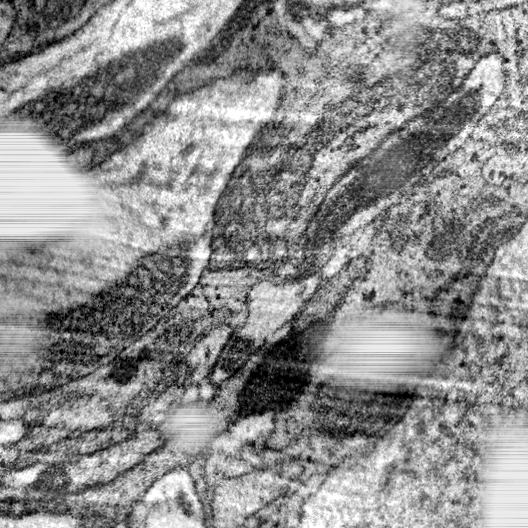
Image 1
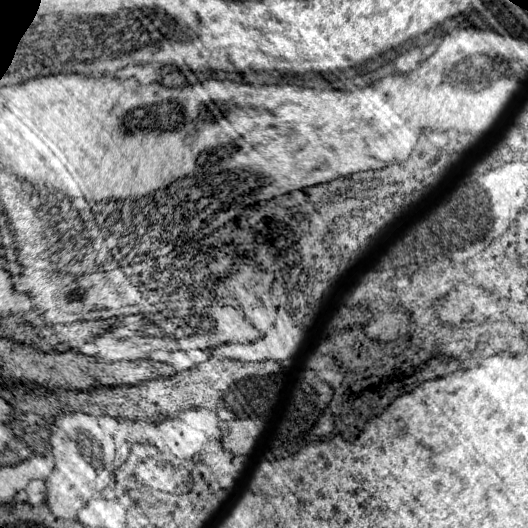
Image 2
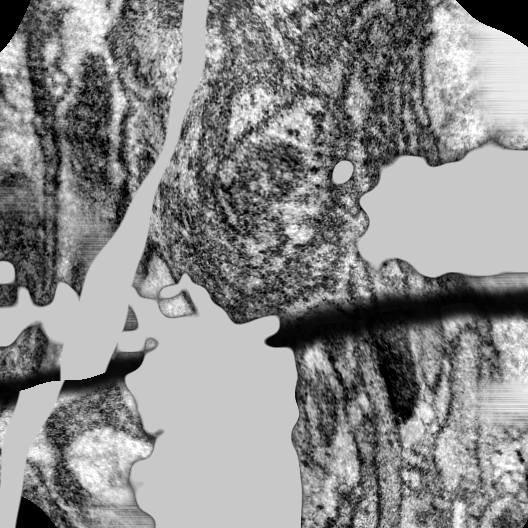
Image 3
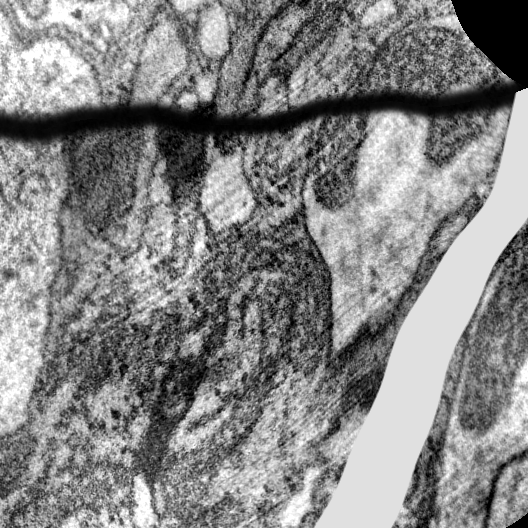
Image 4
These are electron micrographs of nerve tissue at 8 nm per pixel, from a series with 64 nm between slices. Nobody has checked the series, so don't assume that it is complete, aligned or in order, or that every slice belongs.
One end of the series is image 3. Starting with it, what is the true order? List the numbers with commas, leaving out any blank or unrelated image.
3, 4, 1, 2

